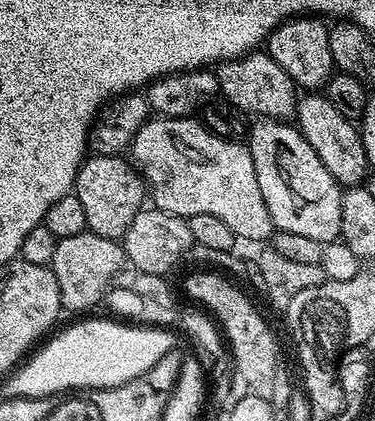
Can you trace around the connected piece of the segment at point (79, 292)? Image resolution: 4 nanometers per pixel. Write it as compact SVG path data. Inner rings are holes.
M91 232L59 239L54 248L50 268L58 280L61 307L65 311L88 310L91 306L99 307L125 266L124 248L117 239L103 238Z

